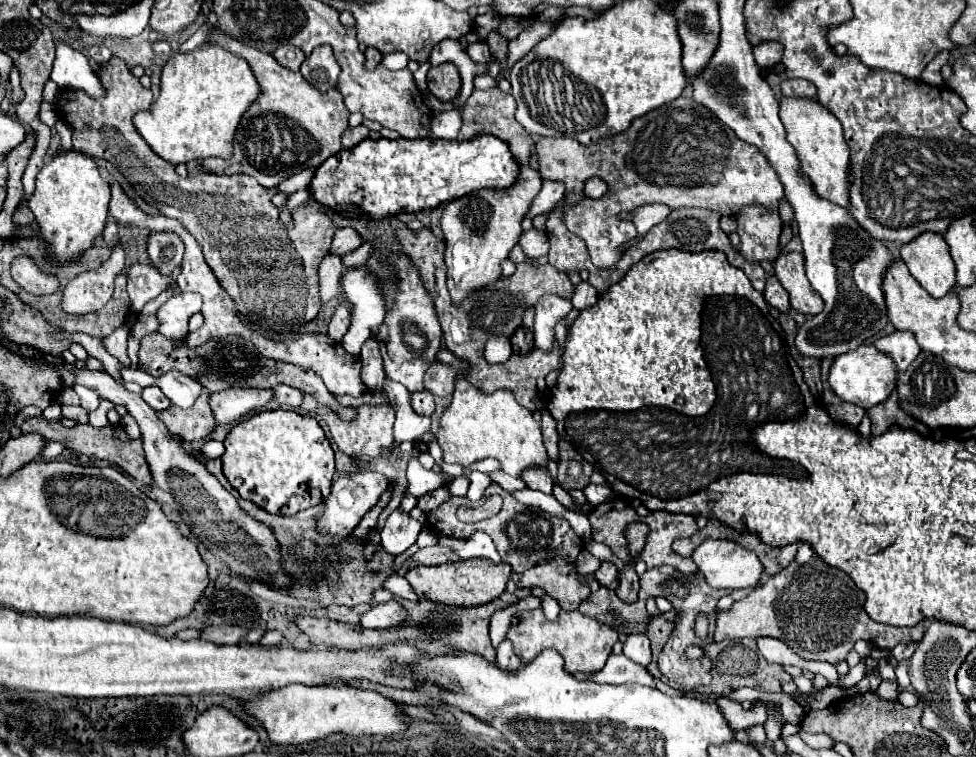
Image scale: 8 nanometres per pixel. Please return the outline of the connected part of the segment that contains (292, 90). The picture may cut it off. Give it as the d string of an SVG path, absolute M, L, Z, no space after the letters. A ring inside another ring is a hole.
M213 32L207 44L219 44L225 50L245 58L255 72L255 78L261 86L261 96L251 104L251 108L241 118L241 124L235 132L235 154L231 160L207 158L203 166L215 174L249 174L261 186L273 188L279 182L291 178L293 174L317 168L329 156L343 150L341 134L349 128L349 112L343 104L339 90L319 92L313 88L299 72L283 68L271 54L259 52L243 42Z

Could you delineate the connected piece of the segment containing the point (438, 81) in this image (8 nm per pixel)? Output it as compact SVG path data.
M439 64L427 72L427 88L439 100L453 100L459 94L461 78L453 64Z

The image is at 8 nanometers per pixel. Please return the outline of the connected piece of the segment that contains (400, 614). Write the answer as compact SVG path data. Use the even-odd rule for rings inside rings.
M385 602L385 604L375 604L371 606L363 616L359 626L369 628L369 630L379 630L379 628L391 628L401 624L405 618L405 610L399 602Z

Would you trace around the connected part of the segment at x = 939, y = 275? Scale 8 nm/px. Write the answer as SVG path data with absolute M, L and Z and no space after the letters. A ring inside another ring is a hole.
M923 232L901 246L901 258L911 276L935 298L945 296L955 286L955 264L941 234Z

